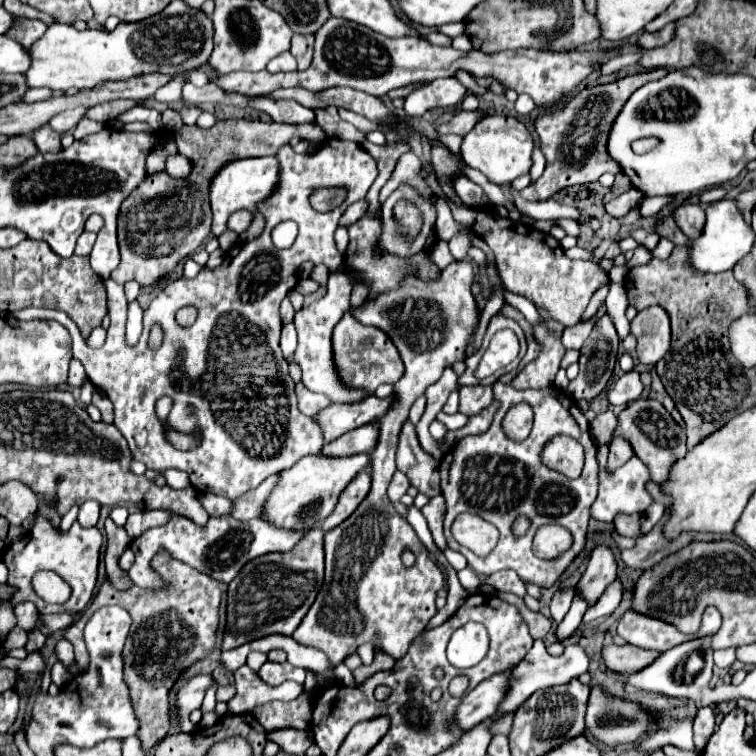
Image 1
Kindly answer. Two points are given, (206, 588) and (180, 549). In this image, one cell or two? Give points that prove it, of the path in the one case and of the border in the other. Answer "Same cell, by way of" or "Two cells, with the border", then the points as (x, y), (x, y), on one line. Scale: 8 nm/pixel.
Two cells, with the border (161, 549), (166, 549), (172, 558), (184, 562), (184, 564), (189, 564), (192, 568), (196, 568), (196, 570), (207, 574), (218, 582), (225, 583)

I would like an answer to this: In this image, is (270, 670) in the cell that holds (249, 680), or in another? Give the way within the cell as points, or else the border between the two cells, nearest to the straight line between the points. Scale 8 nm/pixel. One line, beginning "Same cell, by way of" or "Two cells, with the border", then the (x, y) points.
Two cells, with the border (257, 672), (260, 678), (262, 678), (262, 680), (264, 680), (264, 682), (267, 682), (270, 686), (279, 686), (281, 683), (286, 681), (303, 683)

